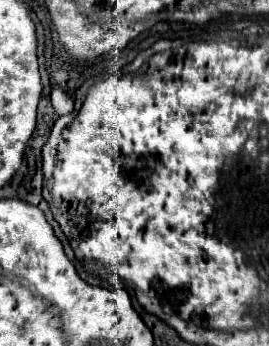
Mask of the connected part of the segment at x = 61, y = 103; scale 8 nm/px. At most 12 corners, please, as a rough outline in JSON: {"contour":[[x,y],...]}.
{"contour":[[58,86],[50,100],[58,116],[74,110],[74,100]]}

